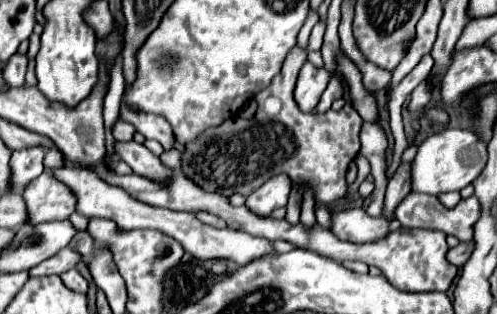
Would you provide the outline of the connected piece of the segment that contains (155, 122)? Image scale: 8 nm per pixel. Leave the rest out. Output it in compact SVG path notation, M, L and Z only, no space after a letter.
M121 101L121 119L131 123L135 127L135 131L139 131L145 139L159 141L163 145L163 149L173 147L173 129L161 115L135 111L125 101Z

